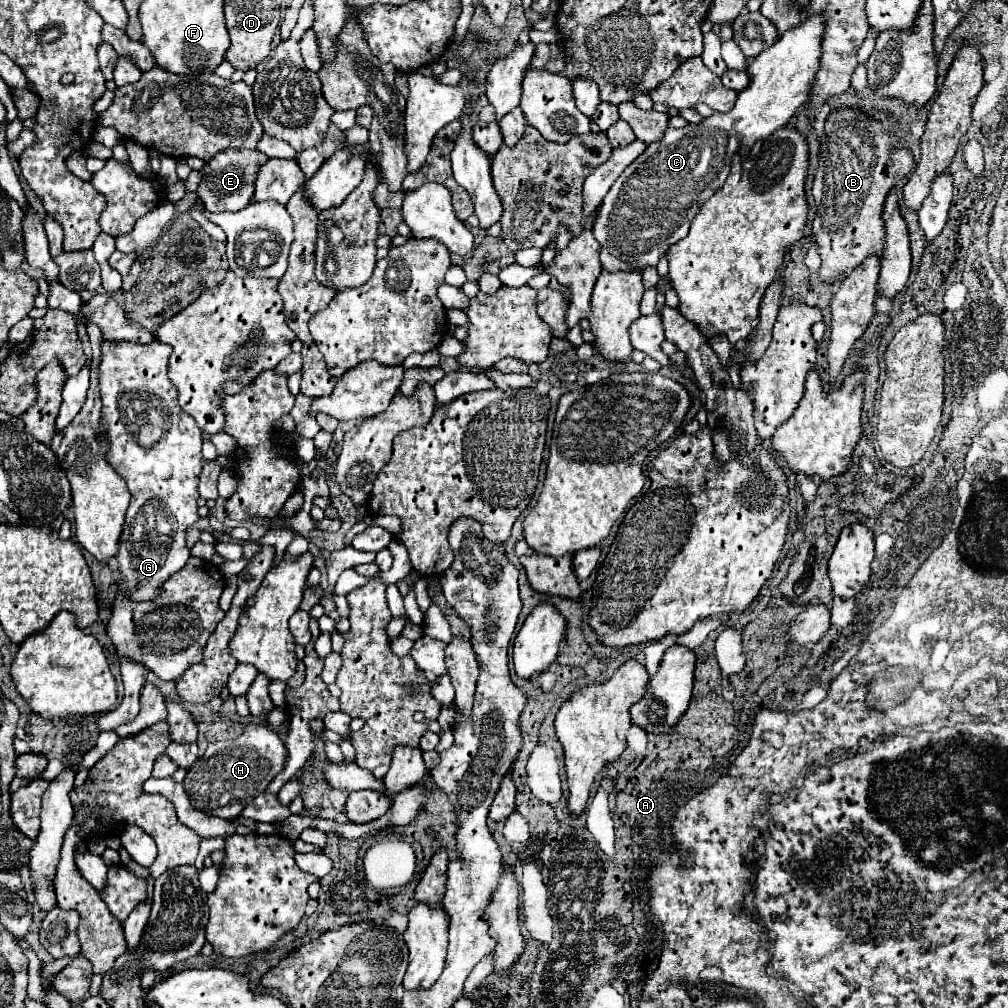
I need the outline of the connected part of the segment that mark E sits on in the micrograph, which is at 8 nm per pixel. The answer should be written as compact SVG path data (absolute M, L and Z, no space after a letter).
M226 149L218 153L210 163L204 165L204 181L198 187L198 197L204 201L206 209L210 213L220 213L220 211L240 211L246 207L252 199L254 193L254 177L258 173L258 167L268 161L264 153L258 149Z

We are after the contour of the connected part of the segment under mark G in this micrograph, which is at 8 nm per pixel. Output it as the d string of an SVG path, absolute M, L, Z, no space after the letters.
M154 339L148 345L134 343L102 343L102 361L100 361L100 393L102 393L102 435L110 443L106 461L126 479L132 493L130 507L126 513L126 523L120 535L120 547L116 553L116 563L120 575L116 579L116 591L120 585L126 589L130 601L150 601L162 593L162 585L178 573L188 557L190 549L186 547L186 529L194 525L198 515L198 475L202 471L202 429L182 411L178 405L178 391L170 385L168 379L168 359L172 355L170 345Z

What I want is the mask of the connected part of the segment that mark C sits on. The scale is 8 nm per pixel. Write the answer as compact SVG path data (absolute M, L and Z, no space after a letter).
M814 13L800 21L800 25L790 27L774 45L764 49L750 65L748 73L752 75L752 83L738 93L736 105L728 113L714 113L706 117L700 125L686 125L684 129L666 129L662 141L650 143L646 151L634 159L624 173L616 179L616 183L606 193L596 225L592 229L594 237L602 245L600 261L602 267L608 271L630 271L630 269L644 269L646 265L658 265L662 253L668 251L670 245L686 237L690 229L690 221L698 213L698 209L724 185L730 173L730 161L740 147L752 147L756 141L766 139L776 129L784 127L790 117L804 105L810 97L814 77L820 69L820 55L822 55L822 39L826 31L826 17L824 13Z

